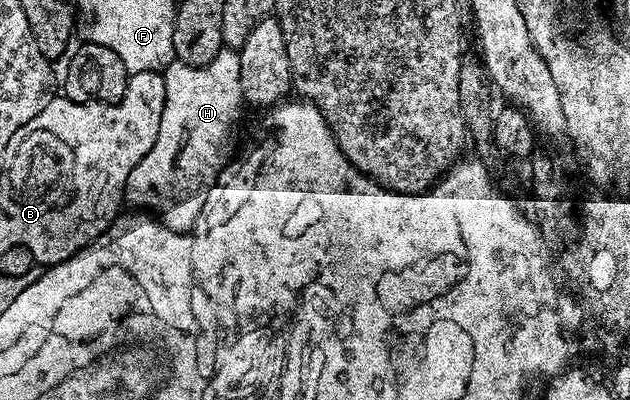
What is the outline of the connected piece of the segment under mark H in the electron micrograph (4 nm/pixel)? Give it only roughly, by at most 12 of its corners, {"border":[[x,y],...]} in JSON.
{"border":[[240,59],[172,60],[129,202],[195,226],[225,164]]}

